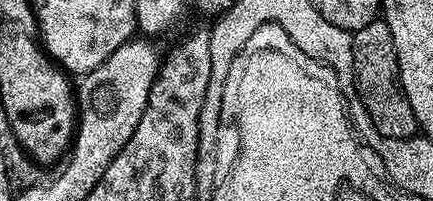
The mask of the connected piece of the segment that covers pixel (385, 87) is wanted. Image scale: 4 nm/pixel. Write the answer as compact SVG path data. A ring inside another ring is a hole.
M383 19L366 23L366 27L352 33L352 58L356 76L356 94L368 115L369 121L382 135L390 139L406 139L417 136L416 116L400 86L398 55L394 51L394 35Z

